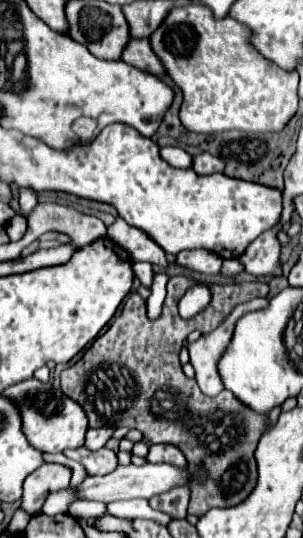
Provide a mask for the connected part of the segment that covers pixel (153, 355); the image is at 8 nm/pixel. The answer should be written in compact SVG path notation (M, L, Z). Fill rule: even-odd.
M186 276L170 278L168 292L172 292L172 296L166 296L162 318L156 322L146 318L146 302L138 294L130 294L110 328L94 340L74 366L62 370L60 382L62 392L84 408L90 428L128 426L144 432L144 440L150 444L172 444L180 448L188 460L190 472L188 514L202 516L210 508L238 506L248 498L248 494L252 494L258 482L254 450L260 436L272 426L268 422L268 414L252 410L230 390L220 392L214 398L202 394L198 384L184 376L178 354L190 332L212 332L238 304L254 298L266 298L268 284L212 284L210 306L194 318L182 320L176 306L184 296L184 290L192 284L194 280ZM162 398L172 398L172 410L160 408ZM196 468L204 468L208 472L204 482L196 482Z

